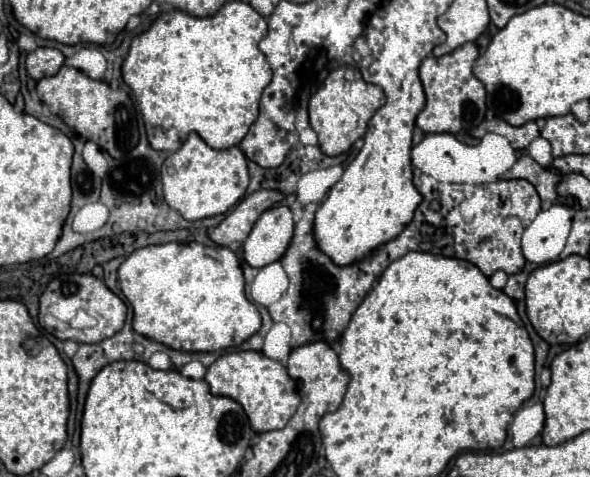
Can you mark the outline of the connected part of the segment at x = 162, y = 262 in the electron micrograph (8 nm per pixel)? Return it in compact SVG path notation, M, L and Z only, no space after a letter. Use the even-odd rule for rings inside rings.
M163 243L135 249L119 267L119 287L133 307L133 329L181 351L223 351L239 347L261 327L261 313L245 297L245 279L235 253L201 243Z

